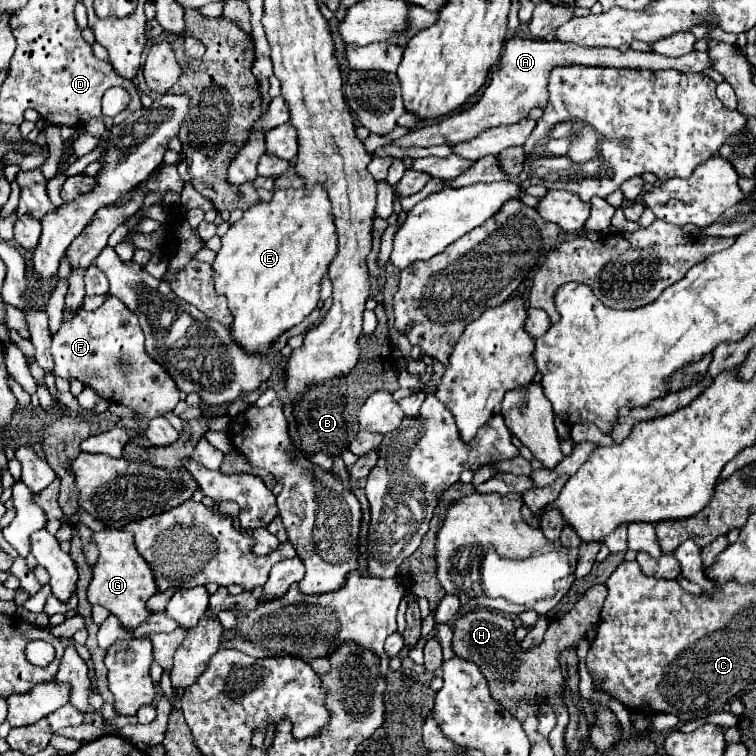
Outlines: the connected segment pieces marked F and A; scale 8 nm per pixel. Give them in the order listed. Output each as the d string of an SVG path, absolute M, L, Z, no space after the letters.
M109 296L97 310L79 312L73 320L65 322L55 332L53 344L51 344L51 354L53 354L55 370L57 370L55 374L61 376L63 380L79 380L79 382L83 382L83 386L93 388L101 398L117 400L119 404L133 408L141 416L139 422L145 428L151 418L161 416L163 412L169 412L177 406L179 390L177 390L173 378L169 378L169 374L165 372L165 368L147 356L143 342L145 342L145 336L139 328L137 316L121 300Z
M511 36L507 42L505 42L505 48L503 48L503 54L491 74L491 80L489 84L485 86L485 92L483 96L473 104L469 106L469 110L461 110L449 118L443 118L441 122L437 124L427 124L427 126L419 126L415 130L411 130L407 136L391 142L391 144L397 144L397 146L435 146L435 144L459 144L459 142L467 142L467 140L473 140L477 134L489 130L489 128L497 128L499 124L501 126L507 126L507 124L517 124L519 120L527 118L529 112L533 108L545 108L547 106L547 82L549 82L549 74L553 68L557 66L567 66L567 64L585 64L585 66L613 66L613 68L649 68L649 70L663 70L663 68L673 68L673 70L679 70L679 72L703 72L705 68L711 68L711 56L707 52L693 52L693 54L687 54L687 56L681 56L681 58L665 58L665 56L659 56L655 52L637 52L637 50L627 50L627 52L621 52L617 48L585 48L585 46L577 46L577 44L565 44L565 42L559 42L559 40L529 40L529 38L519 38L519 36Z

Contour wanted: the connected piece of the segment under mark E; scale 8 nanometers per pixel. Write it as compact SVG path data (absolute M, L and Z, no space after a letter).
M315 184L313 190L305 188L275 190L271 202L257 202L255 206L245 210L243 218L229 226L221 242L223 246L213 262L215 290L217 294L225 294L229 300L229 310L233 314L231 334L241 344L243 350L251 354L255 352L265 354L279 334L299 324L317 308L321 280L327 274L329 262L337 254L335 224L327 192L321 184Z

